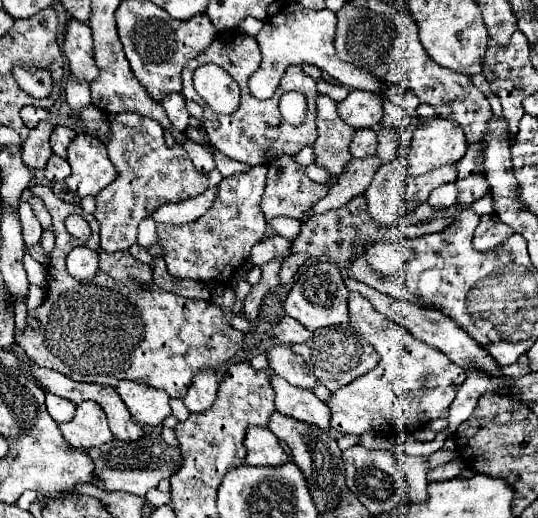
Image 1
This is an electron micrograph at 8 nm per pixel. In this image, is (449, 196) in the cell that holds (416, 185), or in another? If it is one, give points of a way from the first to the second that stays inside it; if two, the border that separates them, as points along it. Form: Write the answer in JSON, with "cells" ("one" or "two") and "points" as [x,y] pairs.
{"cells":"two","points":[[427,202],[430,193],[435,188],[438,188],[439,186],[442,186],[443,184],[449,182],[456,181]]}

